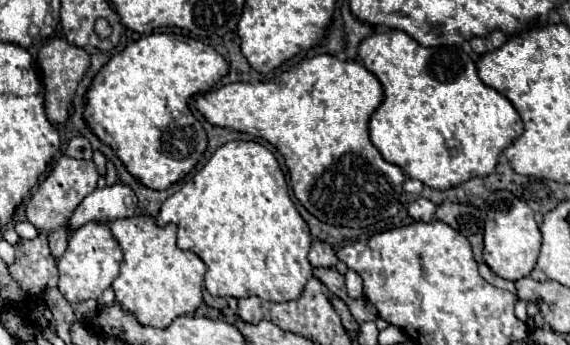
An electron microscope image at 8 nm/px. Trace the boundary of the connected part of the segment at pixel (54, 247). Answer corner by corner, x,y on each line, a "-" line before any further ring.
59,227
57,231
53,231
49,235
49,249
51,249
51,255
55,257
55,261
63,255
67,247
67,235
65,235
65,227

